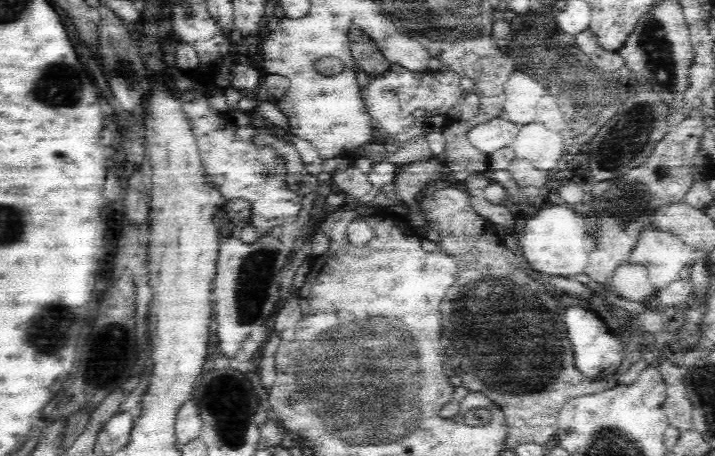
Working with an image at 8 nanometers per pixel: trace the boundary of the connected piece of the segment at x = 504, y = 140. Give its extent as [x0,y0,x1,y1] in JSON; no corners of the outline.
[468,118,520,154]

